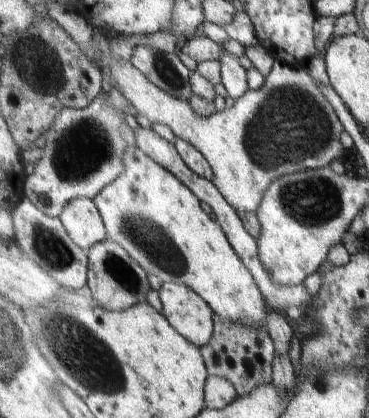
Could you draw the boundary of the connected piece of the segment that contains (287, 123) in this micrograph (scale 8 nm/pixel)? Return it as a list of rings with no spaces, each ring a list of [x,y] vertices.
[[[91,36],[88,46],[76,44],[95,63],[99,62],[102,55],[102,76],[123,94],[128,104],[135,107],[137,112],[146,116],[151,123],[166,124],[175,136],[190,142],[201,151],[214,170],[215,186],[218,186],[221,194],[234,205],[235,210],[256,214],[263,195],[275,179],[301,170],[328,167],[333,160],[339,160],[339,156],[345,152],[345,146],[341,144],[341,134],[346,128],[337,116],[331,101],[325,98],[324,90],[319,88],[319,84],[304,66],[291,66],[276,60],[271,74],[266,76],[266,83],[260,89],[249,89],[241,98],[235,100],[231,108],[206,117],[196,113],[187,99],[177,98],[159,88],[131,61],[106,57],[106,51],[110,50],[110,41],[104,36],[98,42]]]

